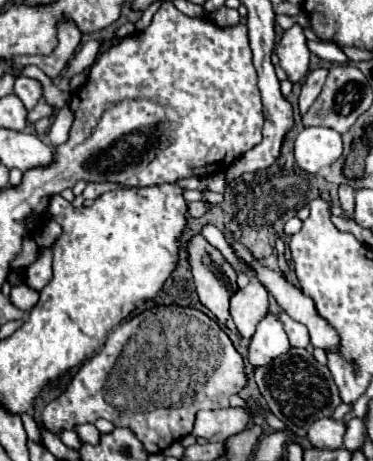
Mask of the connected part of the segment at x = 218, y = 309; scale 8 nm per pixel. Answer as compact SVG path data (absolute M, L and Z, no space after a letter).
M196 234L190 242L188 242L188 252L190 252L190 266L192 266L192 274L194 274L194 284L196 284L196 292L200 296L200 302L218 318L220 324L224 324L230 332L238 334L238 328L234 328L234 320L228 312L230 306L230 298L232 294L238 290L236 286L236 270L222 258L222 254L210 246L200 234Z

